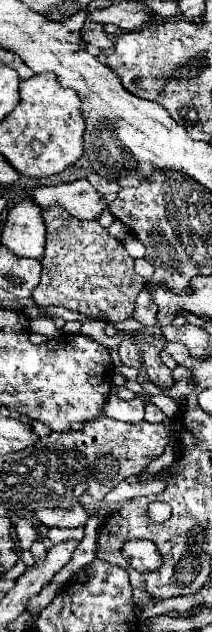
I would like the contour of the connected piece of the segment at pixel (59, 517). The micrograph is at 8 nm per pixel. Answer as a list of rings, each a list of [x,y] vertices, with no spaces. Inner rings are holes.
[[[84,507],[38,509],[36,519],[46,527],[80,527],[88,521],[88,513],[84,511]]]

